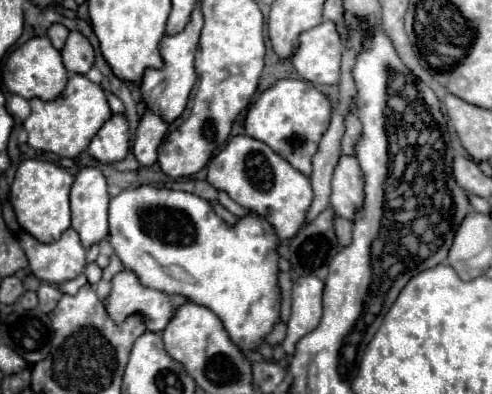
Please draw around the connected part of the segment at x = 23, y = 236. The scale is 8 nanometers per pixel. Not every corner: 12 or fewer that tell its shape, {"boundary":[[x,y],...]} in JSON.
{"boundary":[[73,228],[51,244],[27,232],[19,242],[31,274],[61,284],[85,268]]}

